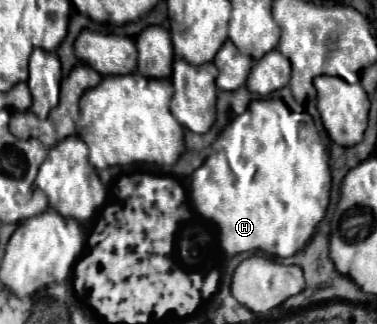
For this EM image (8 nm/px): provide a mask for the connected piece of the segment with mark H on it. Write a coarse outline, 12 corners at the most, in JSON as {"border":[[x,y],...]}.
{"border":[[260,98],[192,174],[226,254],[290,258],[329,204],[307,102]]}

